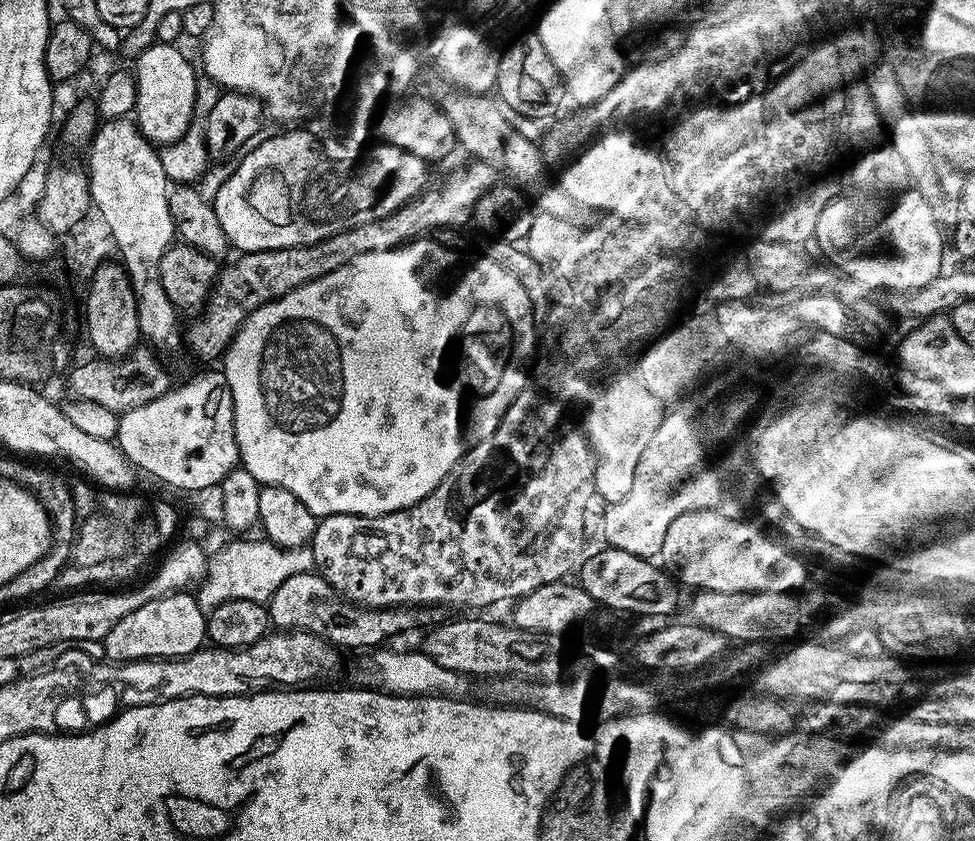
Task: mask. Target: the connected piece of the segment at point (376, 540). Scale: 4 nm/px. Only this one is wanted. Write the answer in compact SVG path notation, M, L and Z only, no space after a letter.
M526 386L521 390L518 395L510 402L510 406L506 410L506 414L498 422L498 426L494 430L494 434L490 434L490 438L480 440L478 443L473 444L467 452L464 453L463 458L452 467L449 472L444 475L442 482L438 482L438 486L434 486L434 490L430 490L430 494L426 498L419 500L412 508L403 508L397 512L391 512L390 514L382 514L381 516L351 516L350 514L334 514L333 516L323 517L317 523L316 532L312 535L312 543L310 545L312 550L312 562L315 571L319 575L324 577L327 584L332 587L336 592L339 592L341 596L350 597L352 603L359 604L365 608L399 608L401 606L449 606L453 604L456 608L484 608L487 604L496 604L499 600L508 600L507 602L515 601L521 596L525 596L528 592L534 591L535 588L540 588L544 584L554 584L565 579L564 576L568 571L577 567L578 561L581 559L580 551L584 548L584 515L588 512L588 503L594 500L596 496L596 483L594 482L594 470L596 469L596 456L592 452L592 448L588 444L588 437L584 435L583 431L579 427L576 428L568 421L565 405L561 403L559 399L553 398L543 391L537 390L535 392L532 386Z

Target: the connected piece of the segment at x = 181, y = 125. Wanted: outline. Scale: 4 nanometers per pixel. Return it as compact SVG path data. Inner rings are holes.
M154 42L134 60L135 124L142 135L156 146L169 145L182 138L198 108L196 72L192 69L191 62L178 49L176 44Z

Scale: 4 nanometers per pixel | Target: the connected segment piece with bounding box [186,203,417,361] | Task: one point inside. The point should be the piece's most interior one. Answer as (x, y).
(255, 278)

